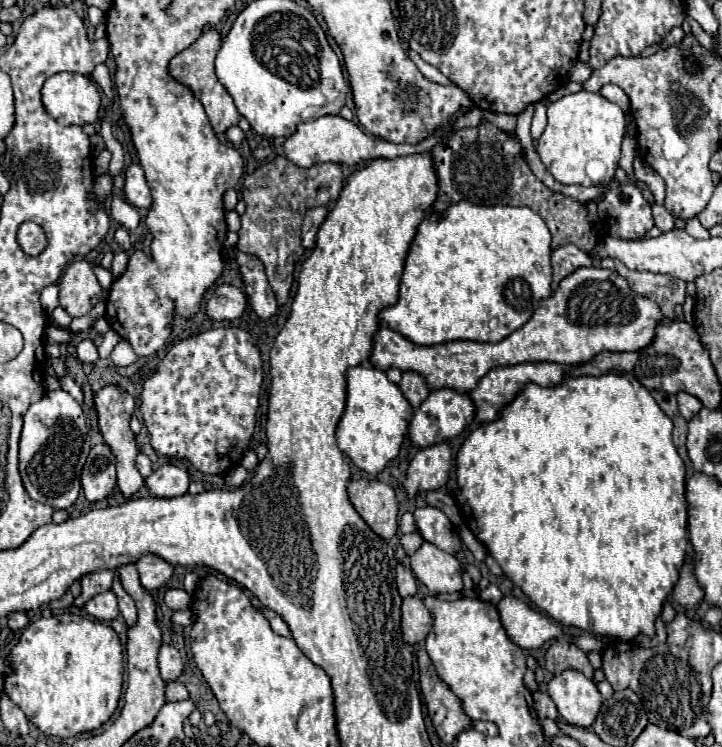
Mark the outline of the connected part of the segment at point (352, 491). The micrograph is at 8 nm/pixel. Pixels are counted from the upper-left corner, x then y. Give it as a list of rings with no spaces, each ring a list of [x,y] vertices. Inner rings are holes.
[[[370,479],[350,481],[348,497],[358,515],[382,539],[392,539],[398,531],[398,501],[390,485]]]

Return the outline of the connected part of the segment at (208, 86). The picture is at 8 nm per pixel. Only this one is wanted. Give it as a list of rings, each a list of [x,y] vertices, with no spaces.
[[[208,29],[200,41],[196,41],[196,45],[190,45],[188,49],[184,49],[184,53],[178,53],[172,61],[170,61],[170,75],[172,79],[176,79],[178,83],[182,83],[184,87],[188,87],[194,97],[204,105],[204,111],[210,119],[210,125],[214,129],[216,135],[222,135],[228,127],[238,125],[240,113],[232,101],[232,97],[226,93],[226,89],[216,81],[216,73],[214,73],[214,57],[220,49],[220,35],[214,29]]]

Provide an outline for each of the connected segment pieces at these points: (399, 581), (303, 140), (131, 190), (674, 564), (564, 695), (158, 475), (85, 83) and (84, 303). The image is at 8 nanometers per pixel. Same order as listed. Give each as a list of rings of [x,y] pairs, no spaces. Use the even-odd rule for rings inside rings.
[[[398,563],[398,567],[396,567],[396,585],[398,585],[398,593],[400,593],[402,597],[416,595],[416,577],[414,577],[414,573],[412,573],[406,565],[402,565],[402,563]]]
[[[324,115],[314,121],[306,121],[298,125],[296,133],[284,143],[286,157],[298,167],[312,167],[318,163],[338,163],[338,165],[360,165],[374,159],[394,159],[408,155],[408,143],[390,143],[374,135],[366,135],[352,121],[342,119],[340,115]]]
[[[130,165],[126,169],[126,185],[124,185],[126,201],[134,207],[152,207],[152,193],[144,177],[144,169],[140,165]]]
[[[608,373],[602,377],[566,377],[564,383],[554,389],[544,389],[534,383],[528,383],[522,393],[510,405],[504,407],[500,419],[476,427],[462,443],[456,455],[456,481],[460,489],[456,501],[470,531],[476,535],[478,519],[478,539],[482,541],[482,545],[498,561],[504,575],[514,585],[518,585],[540,611],[548,613],[554,621],[584,629],[592,635],[618,637],[624,641],[630,641],[638,635],[654,637],[654,621],[658,619],[662,603],[672,593],[672,587],[678,581],[678,573],[684,565],[684,555],[688,551],[688,501],[684,497],[686,469],[672,443],[672,421],[664,415],[664,411],[658,407],[648,389],[640,381],[636,381],[636,377],[626,373]]]
[[[566,669],[558,675],[554,675],[548,683],[548,695],[552,697],[552,701],[556,703],[556,709],[560,713],[560,717],[570,723],[570,725],[576,725],[576,727],[592,727],[594,721],[596,721],[596,715],[600,711],[600,705],[602,705],[602,695],[598,693],[598,687],[592,679],[586,679],[580,671],[574,671],[574,669]]]
[[[166,463],[146,479],[146,485],[154,497],[180,497],[188,493],[190,475],[184,467]]]
[[[56,73],[42,87],[42,103],[60,125],[96,123],[102,107],[98,85],[80,73]]]
[[[74,261],[66,267],[64,275],[58,281],[60,287],[60,305],[68,311],[70,317],[82,317],[90,309],[106,301],[108,291],[98,283],[94,267],[86,261]]]

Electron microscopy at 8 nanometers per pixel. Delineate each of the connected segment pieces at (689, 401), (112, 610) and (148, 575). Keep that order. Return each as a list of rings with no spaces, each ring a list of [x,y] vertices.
[[[678,393],[678,411],[686,421],[690,421],[700,409],[702,409],[702,403],[694,395]]]
[[[112,589],[98,593],[90,601],[84,603],[84,611],[100,621],[112,621],[118,615],[118,599]]]
[[[152,553],[140,557],[136,561],[136,567],[140,573],[140,581],[148,591],[164,587],[174,575],[174,567],[168,561],[160,559],[158,555],[152,555]]]

